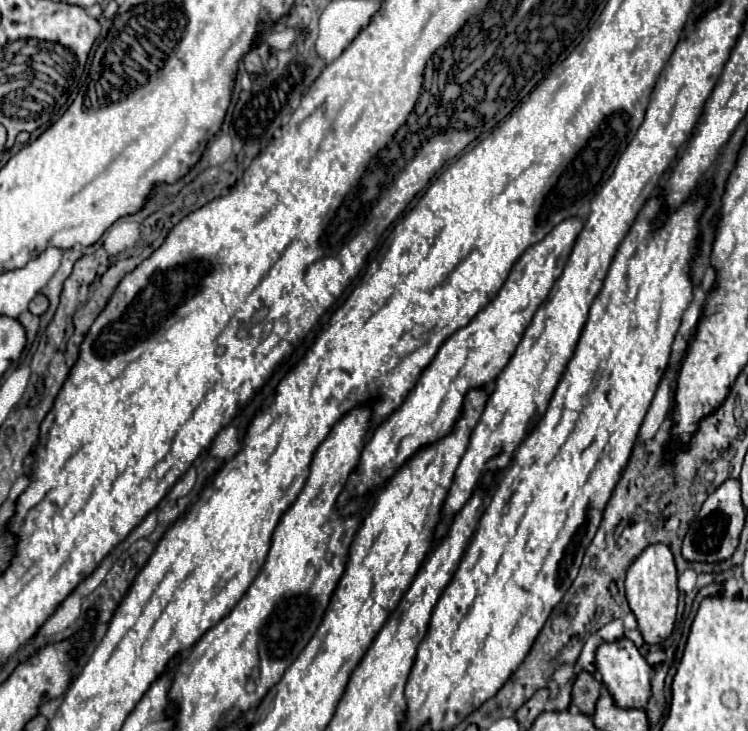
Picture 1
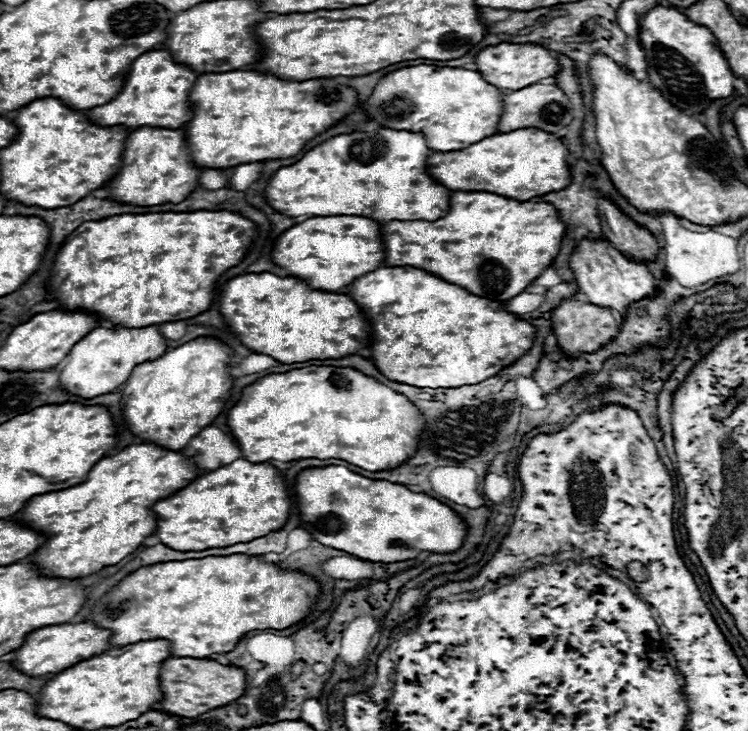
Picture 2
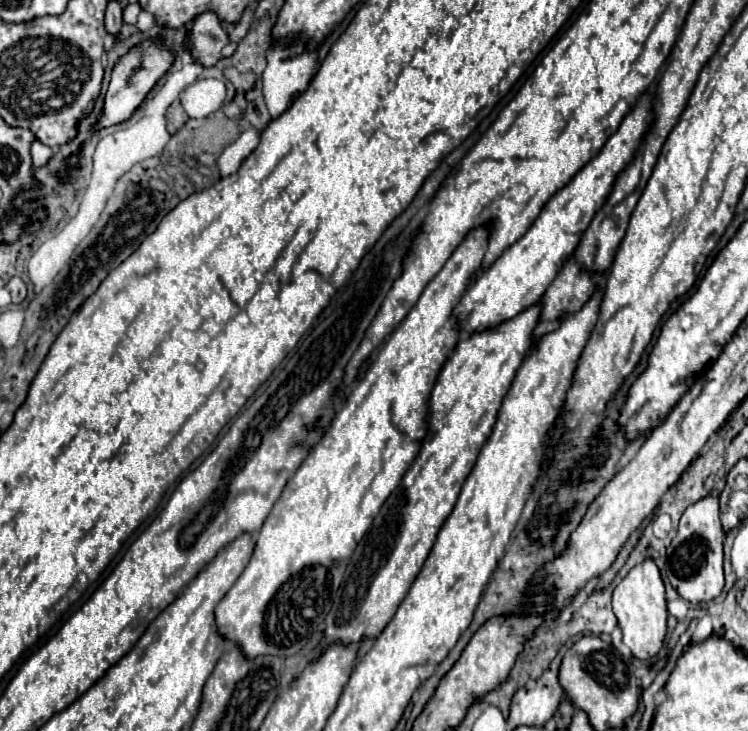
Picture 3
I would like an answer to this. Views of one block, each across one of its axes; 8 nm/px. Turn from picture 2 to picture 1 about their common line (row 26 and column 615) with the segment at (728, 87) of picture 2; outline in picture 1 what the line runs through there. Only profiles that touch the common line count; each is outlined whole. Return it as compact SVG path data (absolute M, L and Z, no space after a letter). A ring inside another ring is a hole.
M628 638L600 644L594 656L594 664L596 664L596 672L600 674L602 684L606 686L606 690L610 692L618 708L640 708L640 710L646 708L648 698L650 698L652 668L648 666L644 656L638 652L638 648Z

